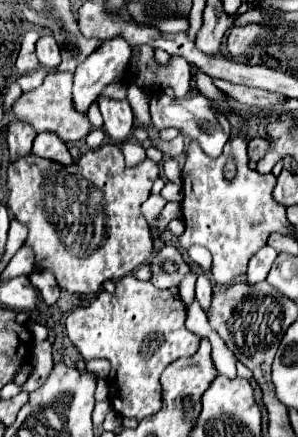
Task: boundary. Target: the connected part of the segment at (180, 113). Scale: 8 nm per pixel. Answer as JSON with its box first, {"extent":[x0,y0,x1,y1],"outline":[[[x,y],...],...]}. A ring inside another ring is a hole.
{"extent":[150,93,232,157],"outline":[[[166,93],[154,95],[150,101],[150,113],[152,113],[152,125],[156,127],[156,131],[176,127],[178,131],[184,131],[186,137],[198,141],[200,147],[204,149],[204,153],[208,153],[210,157],[218,157],[222,153],[224,143],[232,135],[232,129],[230,129],[226,115],[222,111],[214,109],[210,105],[210,99],[206,99],[202,93],[196,93],[192,97],[184,97],[184,99],[170,99]]]}

